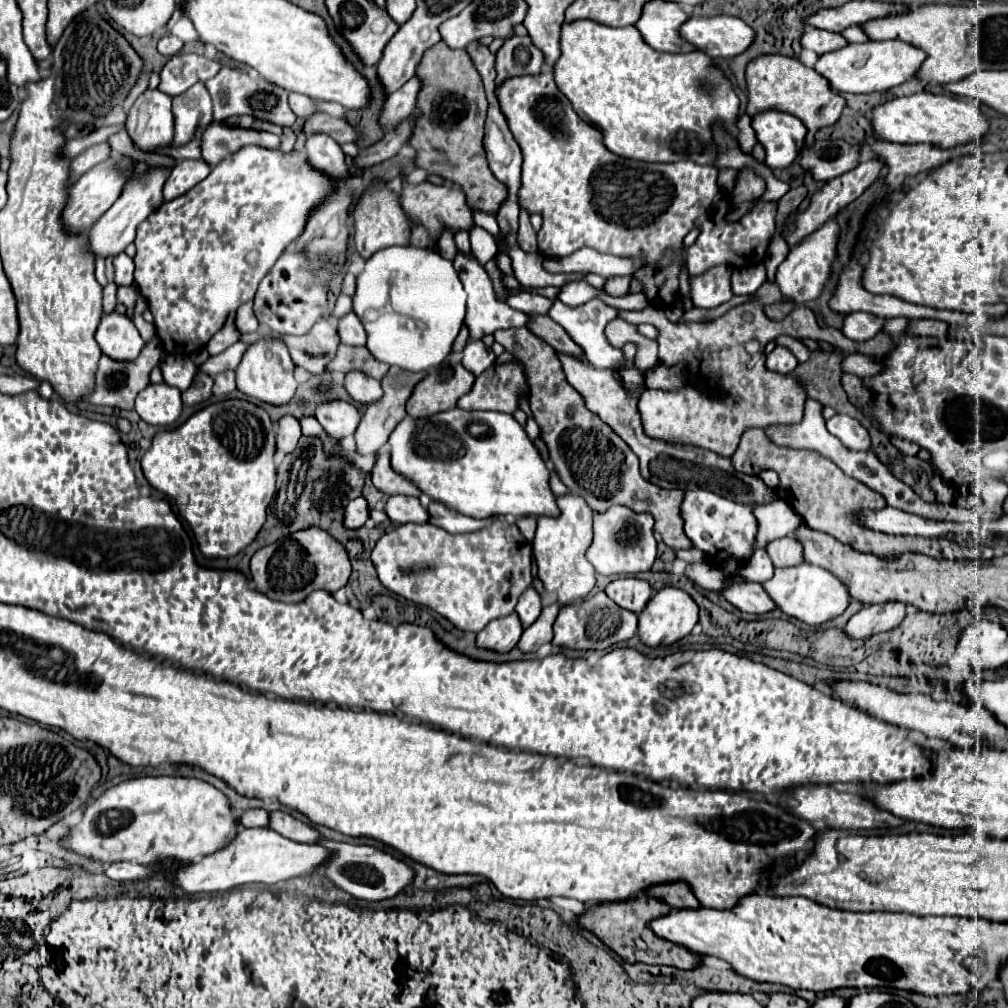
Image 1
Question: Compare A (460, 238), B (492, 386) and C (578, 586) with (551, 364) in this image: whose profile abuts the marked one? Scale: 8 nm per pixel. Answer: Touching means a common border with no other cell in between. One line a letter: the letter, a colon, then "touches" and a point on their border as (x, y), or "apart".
A: apart
B: touches (525, 375)
C: touches (584, 499)

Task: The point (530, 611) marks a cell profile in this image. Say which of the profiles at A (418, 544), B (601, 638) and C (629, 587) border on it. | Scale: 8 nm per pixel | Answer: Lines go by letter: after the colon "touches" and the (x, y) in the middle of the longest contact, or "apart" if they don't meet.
A: touches (519, 596)
B: apart
C: apart

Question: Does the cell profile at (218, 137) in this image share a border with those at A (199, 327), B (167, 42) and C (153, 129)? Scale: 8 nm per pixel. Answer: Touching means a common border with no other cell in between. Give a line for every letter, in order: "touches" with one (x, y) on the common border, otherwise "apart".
A: touches (243, 147)
B: apart
C: apart

